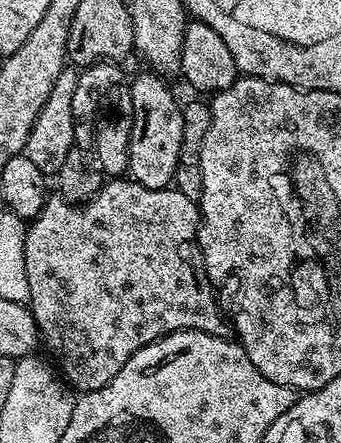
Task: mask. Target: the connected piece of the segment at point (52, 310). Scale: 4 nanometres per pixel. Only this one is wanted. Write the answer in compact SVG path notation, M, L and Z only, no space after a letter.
M130 178L108 179L103 187L92 196L95 197L88 204L70 204L62 195L48 195L47 200L43 203L43 209L27 224L25 246L23 247L25 250L25 278L29 278L29 307L39 327L42 343L48 344L52 354L59 359L57 368L62 379L79 394L101 390L101 386L108 384L121 370L121 366L125 366L125 362L129 362L129 358L133 358L133 354L137 354L137 350L169 335L171 331L184 328L226 337L230 337L233 332L232 325L228 323L221 311L216 289L212 288L209 278L205 274L203 255L199 249L200 215L196 201L185 198L185 194L181 194L173 186L150 188L141 186Z

